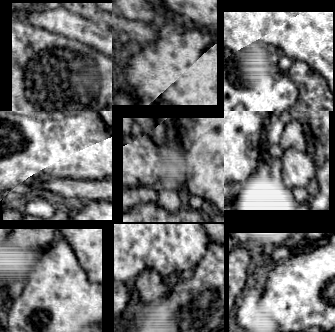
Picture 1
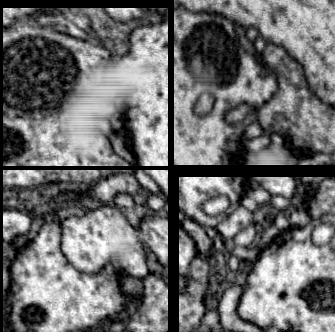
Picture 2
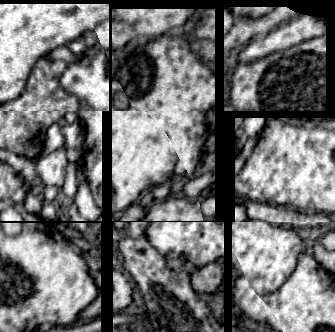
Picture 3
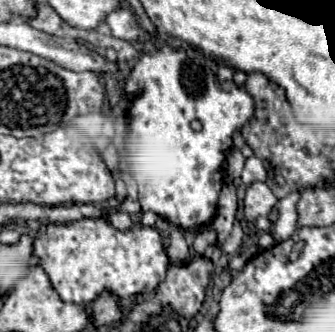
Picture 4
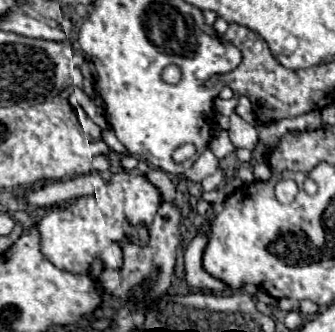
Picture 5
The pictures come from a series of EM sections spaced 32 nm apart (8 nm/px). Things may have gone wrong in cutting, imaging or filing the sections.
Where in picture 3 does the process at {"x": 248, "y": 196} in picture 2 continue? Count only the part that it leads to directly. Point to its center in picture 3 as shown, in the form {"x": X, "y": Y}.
{"x": 69, "y": 185}

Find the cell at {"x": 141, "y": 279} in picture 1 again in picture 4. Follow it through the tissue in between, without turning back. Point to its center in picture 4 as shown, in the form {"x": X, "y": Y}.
{"x": 106, "y": 311}

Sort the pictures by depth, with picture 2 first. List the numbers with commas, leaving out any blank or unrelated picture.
2, 5, 3, 1, 4

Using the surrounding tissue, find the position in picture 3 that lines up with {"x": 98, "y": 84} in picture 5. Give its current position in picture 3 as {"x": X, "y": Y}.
{"x": 206, "y": 129}

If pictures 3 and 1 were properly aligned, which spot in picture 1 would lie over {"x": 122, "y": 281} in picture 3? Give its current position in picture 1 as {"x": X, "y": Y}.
{"x": 249, "y": 298}

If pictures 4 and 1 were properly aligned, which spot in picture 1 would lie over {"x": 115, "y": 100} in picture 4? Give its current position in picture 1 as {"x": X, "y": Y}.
{"x": 125, "y": 82}

